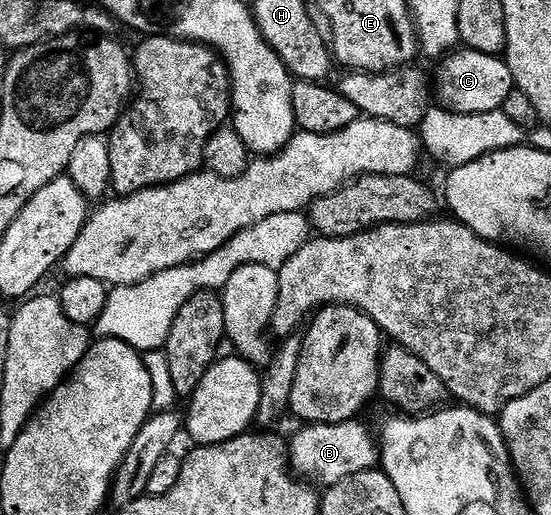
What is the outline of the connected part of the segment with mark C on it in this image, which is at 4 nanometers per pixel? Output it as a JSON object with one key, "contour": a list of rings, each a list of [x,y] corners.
{"contour":[[[456,49],[442,60],[439,72],[433,75],[433,91],[441,98],[442,106],[454,115],[457,113],[489,113],[503,106],[505,97],[516,90],[515,78],[506,58],[486,55],[466,49]]]}

